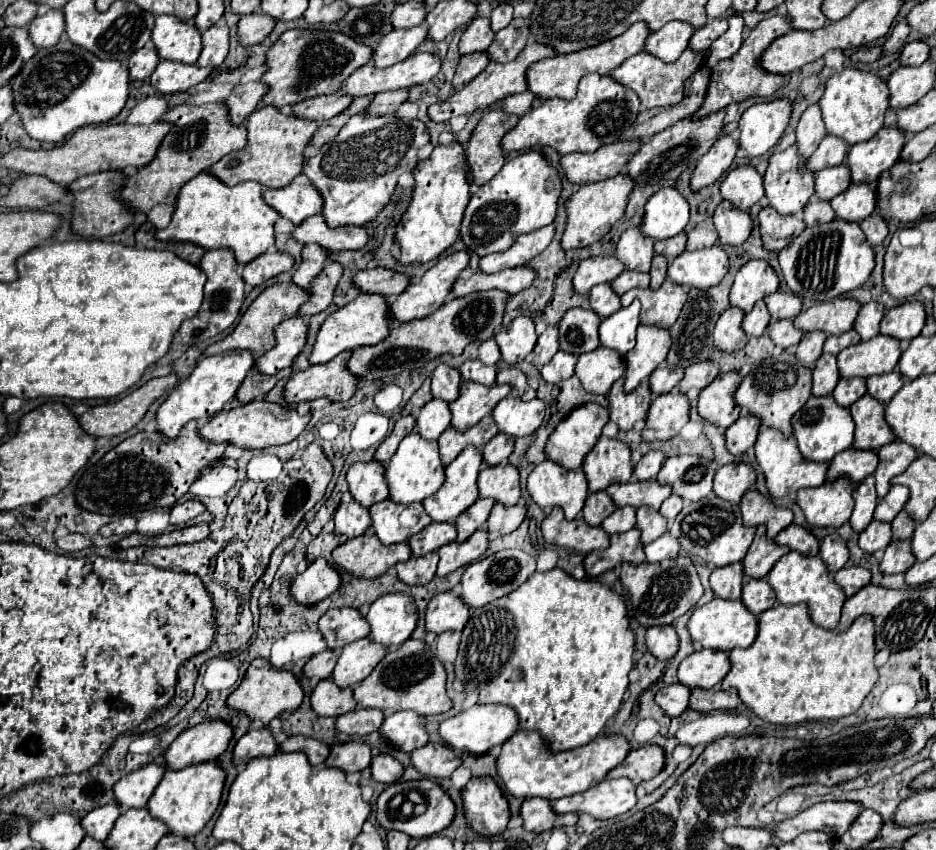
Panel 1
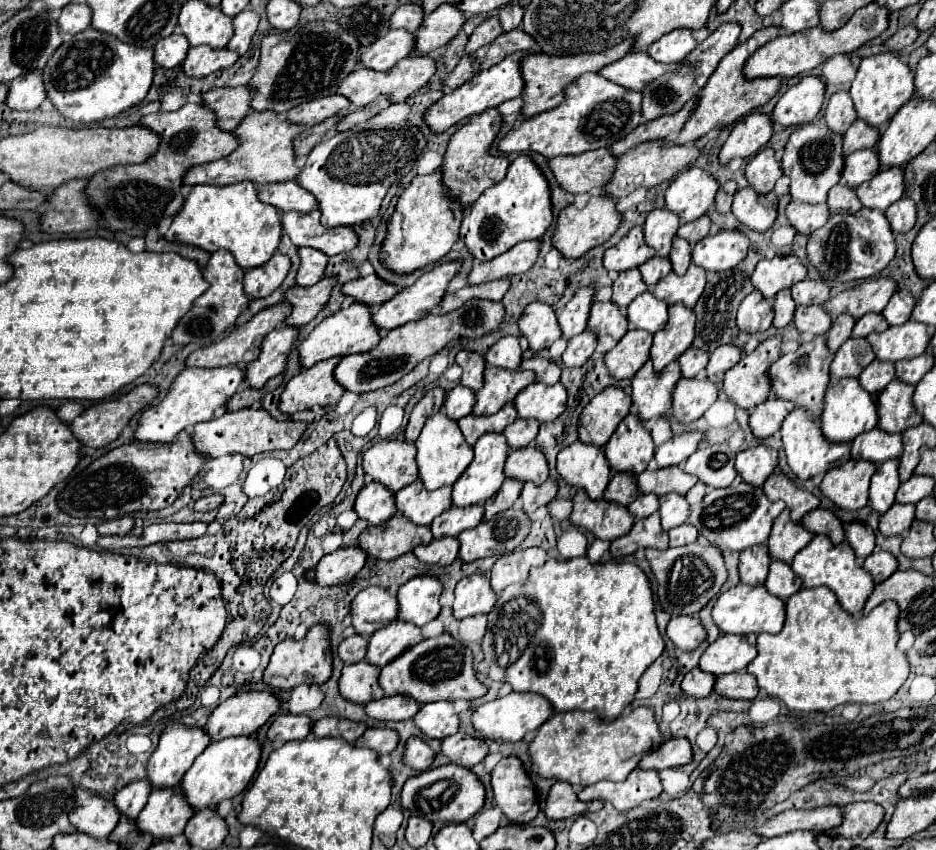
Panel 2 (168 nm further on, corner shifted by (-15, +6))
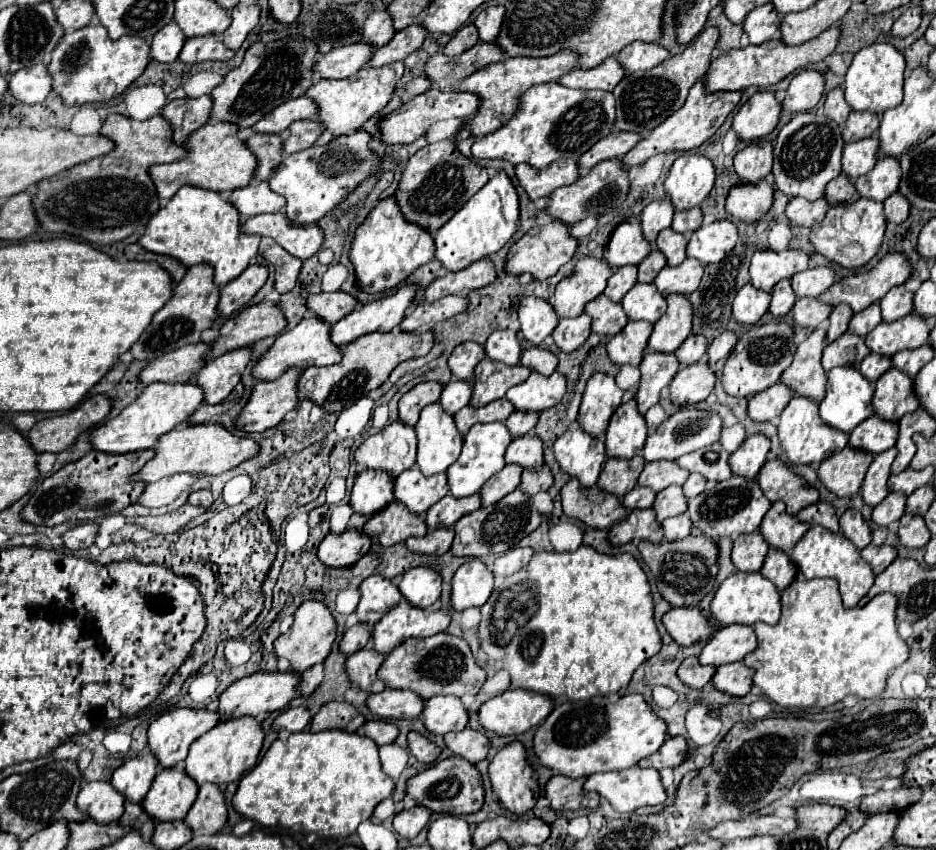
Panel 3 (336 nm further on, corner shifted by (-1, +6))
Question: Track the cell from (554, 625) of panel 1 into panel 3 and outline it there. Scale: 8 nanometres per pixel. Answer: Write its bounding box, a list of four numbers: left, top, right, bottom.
[479,545,661,701]

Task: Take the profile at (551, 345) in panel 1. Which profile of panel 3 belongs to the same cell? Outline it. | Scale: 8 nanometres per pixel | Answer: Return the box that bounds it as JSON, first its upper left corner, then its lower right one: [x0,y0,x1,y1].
[555,257,613,317]

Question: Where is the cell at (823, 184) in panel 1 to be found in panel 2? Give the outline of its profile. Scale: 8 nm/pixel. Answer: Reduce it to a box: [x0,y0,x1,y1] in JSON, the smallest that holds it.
[841,147,879,189]

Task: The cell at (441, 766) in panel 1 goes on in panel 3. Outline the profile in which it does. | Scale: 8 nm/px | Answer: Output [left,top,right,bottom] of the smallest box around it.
[445,727,491,763]

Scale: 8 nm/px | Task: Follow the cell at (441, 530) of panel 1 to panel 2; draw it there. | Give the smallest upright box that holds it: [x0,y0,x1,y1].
[431,505,483,539]

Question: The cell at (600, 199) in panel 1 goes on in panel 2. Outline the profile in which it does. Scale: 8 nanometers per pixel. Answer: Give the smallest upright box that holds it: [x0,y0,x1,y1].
[553,191,623,259]

